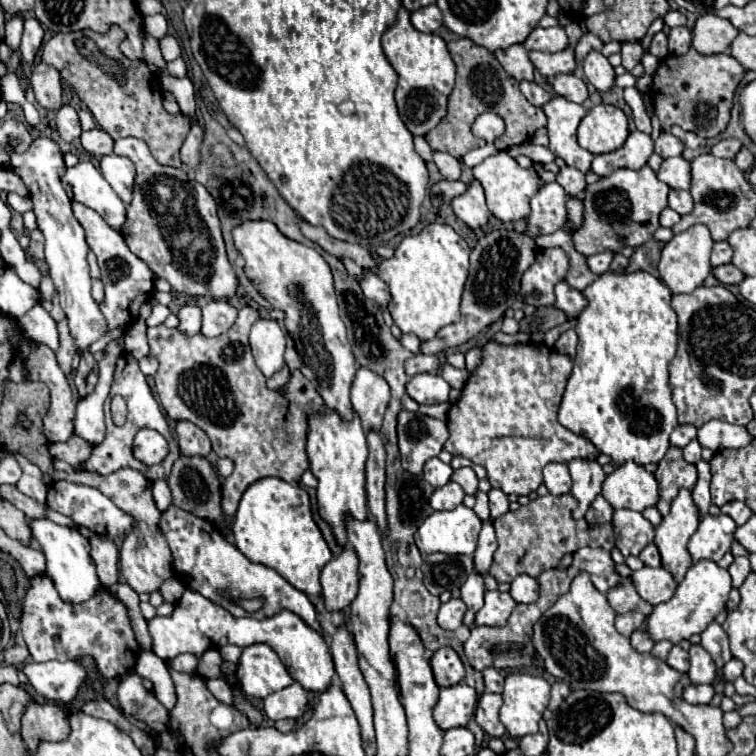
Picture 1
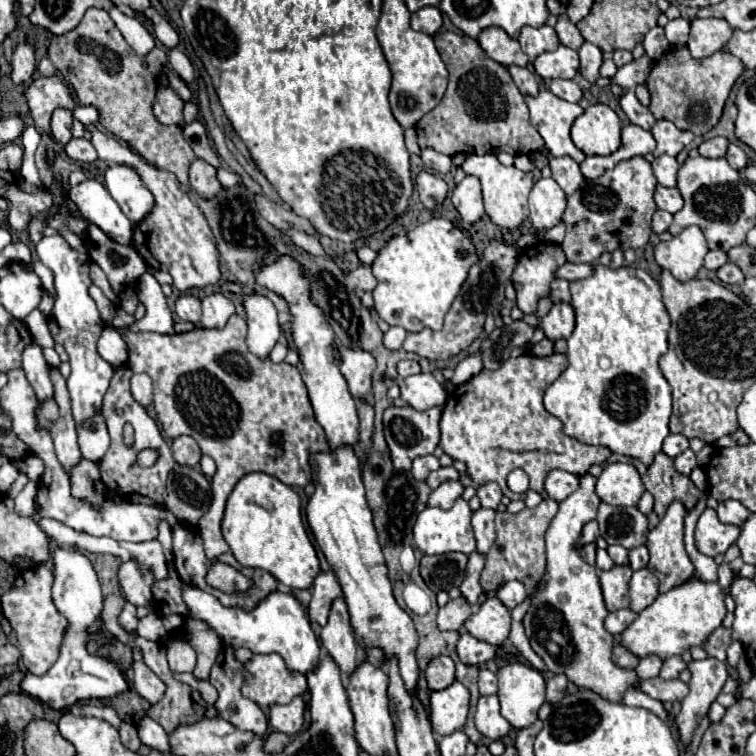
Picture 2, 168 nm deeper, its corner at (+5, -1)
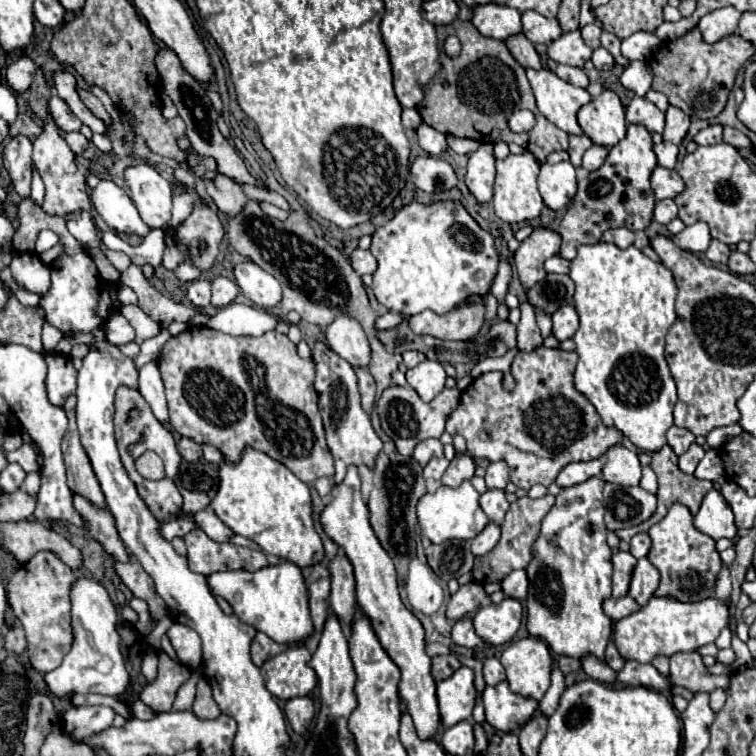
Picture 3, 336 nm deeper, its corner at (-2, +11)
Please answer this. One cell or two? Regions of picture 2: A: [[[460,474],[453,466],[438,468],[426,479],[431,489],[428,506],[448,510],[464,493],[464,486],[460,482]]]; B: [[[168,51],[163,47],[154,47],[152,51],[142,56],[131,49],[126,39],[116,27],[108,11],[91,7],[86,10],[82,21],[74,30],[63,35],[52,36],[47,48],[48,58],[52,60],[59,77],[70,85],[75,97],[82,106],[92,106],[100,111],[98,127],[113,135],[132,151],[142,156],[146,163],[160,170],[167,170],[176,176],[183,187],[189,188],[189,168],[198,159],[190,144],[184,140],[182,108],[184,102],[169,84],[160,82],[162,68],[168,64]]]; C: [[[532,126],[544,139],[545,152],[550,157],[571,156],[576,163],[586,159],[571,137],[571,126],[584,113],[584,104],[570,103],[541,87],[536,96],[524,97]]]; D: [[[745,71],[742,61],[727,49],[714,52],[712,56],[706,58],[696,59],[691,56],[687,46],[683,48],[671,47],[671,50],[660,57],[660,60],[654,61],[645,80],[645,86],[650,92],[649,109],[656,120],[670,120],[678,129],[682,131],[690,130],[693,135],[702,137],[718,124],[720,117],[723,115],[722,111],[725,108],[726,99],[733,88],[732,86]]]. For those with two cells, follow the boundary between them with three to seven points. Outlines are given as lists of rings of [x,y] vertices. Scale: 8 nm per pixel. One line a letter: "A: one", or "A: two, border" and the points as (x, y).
A: two, border (458, 480), (448, 479), (442, 481), (431, 490)
B: two, border (160, 82), (152, 102), (153, 114), (161, 123), (180, 125)
C: one
D: one

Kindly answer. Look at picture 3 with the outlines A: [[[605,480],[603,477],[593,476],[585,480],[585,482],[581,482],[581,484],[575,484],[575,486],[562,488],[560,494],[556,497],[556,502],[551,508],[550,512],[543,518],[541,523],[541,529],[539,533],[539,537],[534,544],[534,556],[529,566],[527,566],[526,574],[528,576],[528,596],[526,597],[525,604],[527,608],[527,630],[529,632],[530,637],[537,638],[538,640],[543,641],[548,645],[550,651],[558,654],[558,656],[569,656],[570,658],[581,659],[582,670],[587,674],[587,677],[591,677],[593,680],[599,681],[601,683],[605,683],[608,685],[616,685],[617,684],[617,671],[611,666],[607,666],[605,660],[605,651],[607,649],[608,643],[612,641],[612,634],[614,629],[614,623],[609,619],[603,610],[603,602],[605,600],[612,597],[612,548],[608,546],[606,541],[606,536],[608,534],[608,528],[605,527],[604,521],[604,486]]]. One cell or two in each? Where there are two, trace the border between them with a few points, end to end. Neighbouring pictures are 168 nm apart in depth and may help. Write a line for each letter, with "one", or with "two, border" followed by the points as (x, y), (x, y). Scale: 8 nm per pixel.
A: two, border (581, 659), (585, 655), (593, 655), (605, 663)

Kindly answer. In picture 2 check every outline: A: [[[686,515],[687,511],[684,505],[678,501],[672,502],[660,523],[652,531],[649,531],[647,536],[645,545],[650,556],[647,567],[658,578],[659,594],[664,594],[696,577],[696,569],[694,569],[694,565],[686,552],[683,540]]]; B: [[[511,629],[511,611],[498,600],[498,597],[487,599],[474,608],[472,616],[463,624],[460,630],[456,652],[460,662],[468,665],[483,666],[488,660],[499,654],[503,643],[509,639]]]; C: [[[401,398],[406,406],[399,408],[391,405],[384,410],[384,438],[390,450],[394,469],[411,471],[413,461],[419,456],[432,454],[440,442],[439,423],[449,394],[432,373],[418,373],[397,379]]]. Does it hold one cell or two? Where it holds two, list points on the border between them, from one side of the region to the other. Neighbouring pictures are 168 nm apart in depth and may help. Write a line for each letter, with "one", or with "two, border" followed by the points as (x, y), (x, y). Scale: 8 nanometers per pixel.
A: one
B: two, border (462, 630), (464, 629), (476, 638), (496, 645), (499, 648)
C: two, border (406, 405), (418, 410), (428, 409), (433, 405), (443, 406)

